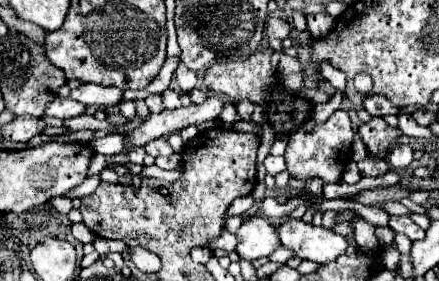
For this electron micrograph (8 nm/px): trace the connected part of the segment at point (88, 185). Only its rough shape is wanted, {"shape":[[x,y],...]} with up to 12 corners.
{"shape":[[87,177],[77,189],[71,189],[67,197],[87,197],[99,185],[97,177]]}

